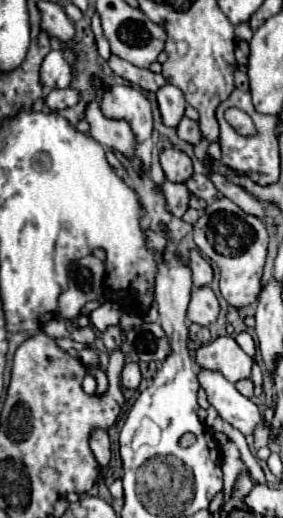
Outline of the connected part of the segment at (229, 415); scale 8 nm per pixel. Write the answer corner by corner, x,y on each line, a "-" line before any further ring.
200,370
198,380
208,394
208,402
218,410
224,422
238,428
244,436
252,434
260,426
262,414
258,406
250,398
242,396
236,386
230,384
222,374
212,370

